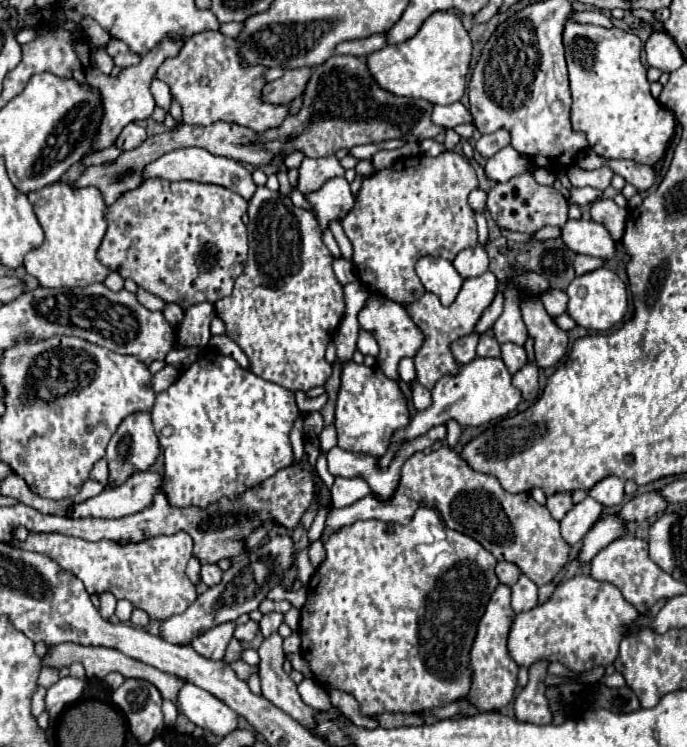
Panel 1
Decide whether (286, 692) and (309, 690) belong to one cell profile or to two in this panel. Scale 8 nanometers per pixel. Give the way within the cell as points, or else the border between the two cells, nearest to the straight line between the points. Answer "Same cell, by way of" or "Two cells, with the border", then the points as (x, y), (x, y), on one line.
Two cells, with the border (297, 685), (298, 692), (300, 693), (302, 700), (306, 704), (308, 704), (308, 706), (315, 708), (318, 712)

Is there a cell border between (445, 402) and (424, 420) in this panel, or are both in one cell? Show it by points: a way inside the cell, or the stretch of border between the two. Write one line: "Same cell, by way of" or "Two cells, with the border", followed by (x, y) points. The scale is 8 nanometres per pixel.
Same cell, by way of (434, 411)

